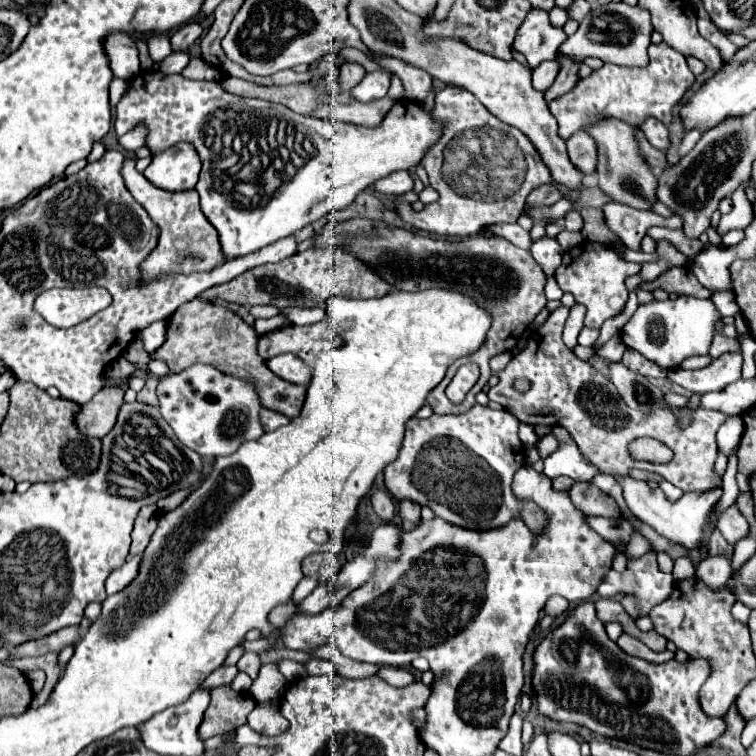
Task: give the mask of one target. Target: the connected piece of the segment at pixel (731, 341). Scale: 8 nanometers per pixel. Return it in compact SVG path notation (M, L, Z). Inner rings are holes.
M717 322L717 326L715 326L715 340L713 340L711 350L709 350L711 356L713 356L713 352L729 352L729 350L737 350L737 340L735 340L735 338L723 338L723 336L719 334L721 326L723 326L723 322Z

